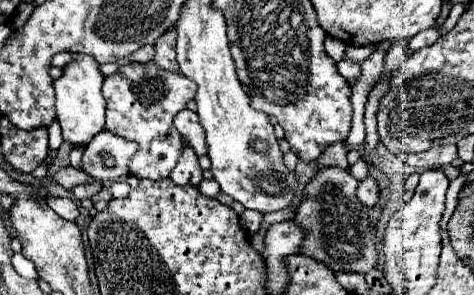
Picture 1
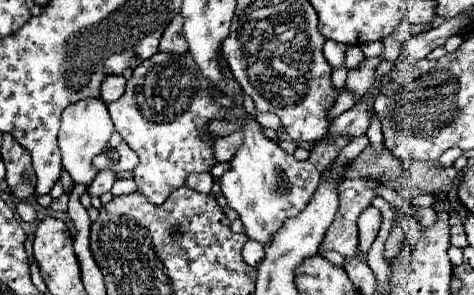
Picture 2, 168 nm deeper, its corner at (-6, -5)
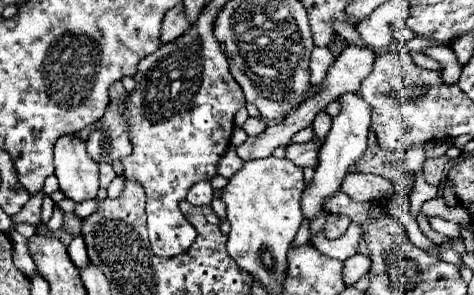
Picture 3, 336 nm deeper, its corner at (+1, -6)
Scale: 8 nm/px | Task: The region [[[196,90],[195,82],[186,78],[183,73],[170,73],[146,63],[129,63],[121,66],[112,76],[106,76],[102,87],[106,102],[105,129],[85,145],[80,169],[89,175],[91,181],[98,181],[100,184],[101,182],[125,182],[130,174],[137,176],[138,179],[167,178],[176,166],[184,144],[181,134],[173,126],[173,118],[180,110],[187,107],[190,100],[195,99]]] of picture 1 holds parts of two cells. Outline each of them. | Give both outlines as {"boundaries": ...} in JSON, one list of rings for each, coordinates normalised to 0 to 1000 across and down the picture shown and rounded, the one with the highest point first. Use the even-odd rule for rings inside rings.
{"boundaries":[[[[281,210],[255,224],[236,258],[224,258],[217,275],[215,319],[224,346],[222,437],[264,471],[289,481],[293,512],[281,525],[272,553],[272,586],[291,607],[340,610],[352,603],[371,563],[384,522],[388,471],[365,427],[367,393],[395,363],[395,349],[411,336],[416,288],[407,271],[392,264],[386,247],[367,251],[333,234],[321,217]]],[[[217,437],[179,492],[169,573],[186,590],[192,614],[266,614],[272,553],[293,512],[289,481],[264,471],[230,441]]]]}

